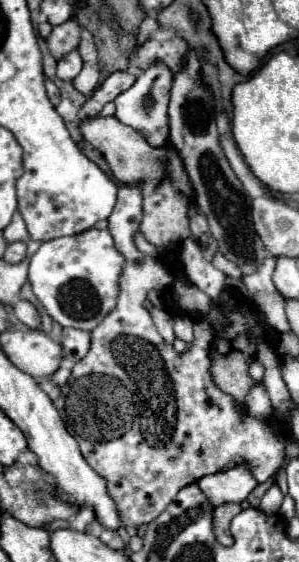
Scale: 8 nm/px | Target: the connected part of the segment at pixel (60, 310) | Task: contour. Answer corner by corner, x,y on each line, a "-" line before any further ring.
85,230
41,244
29,258
29,282
33,294
57,324
93,330
115,308
121,266
123,256
117,252
109,230

